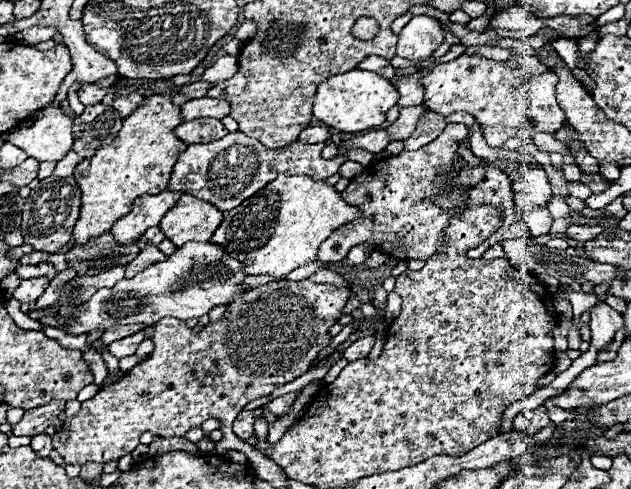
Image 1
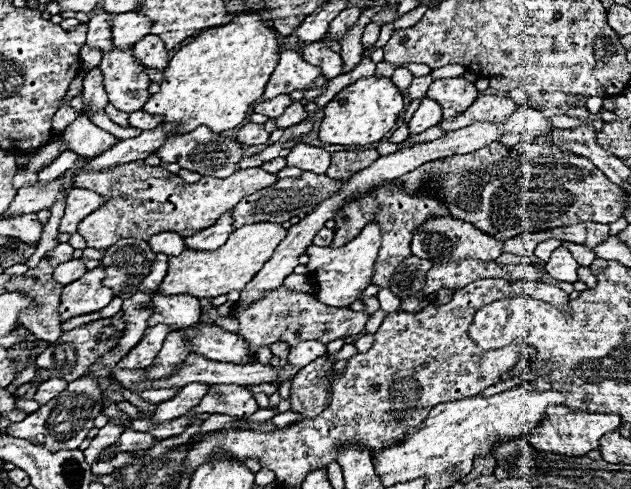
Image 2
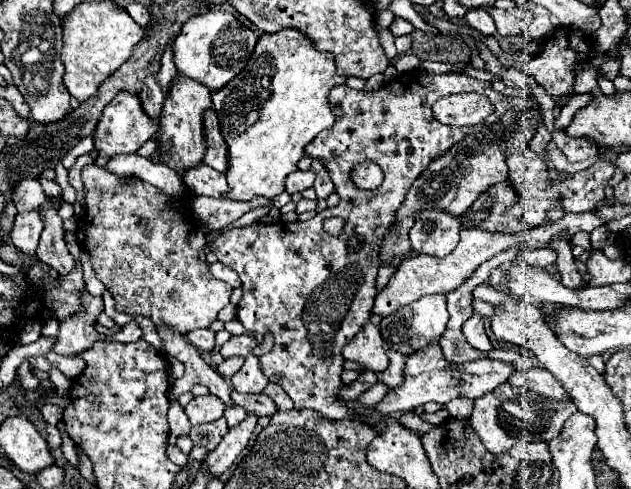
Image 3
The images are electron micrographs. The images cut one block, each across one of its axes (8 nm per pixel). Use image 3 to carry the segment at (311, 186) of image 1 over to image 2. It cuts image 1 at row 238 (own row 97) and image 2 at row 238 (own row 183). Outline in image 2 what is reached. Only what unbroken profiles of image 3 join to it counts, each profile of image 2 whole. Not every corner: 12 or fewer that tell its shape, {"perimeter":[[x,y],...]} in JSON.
{"perimeter":[[234,230],[218,250],[170,258],[160,294],[216,298],[244,286],[286,238]]}

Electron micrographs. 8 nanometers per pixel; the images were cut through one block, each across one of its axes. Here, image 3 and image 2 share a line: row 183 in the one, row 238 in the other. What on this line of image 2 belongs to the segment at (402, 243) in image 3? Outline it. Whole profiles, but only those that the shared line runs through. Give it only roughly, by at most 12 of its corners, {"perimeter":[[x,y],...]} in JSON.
{"perimeter":[[458,218],[416,230],[412,254],[434,264],[496,260],[504,242]]}

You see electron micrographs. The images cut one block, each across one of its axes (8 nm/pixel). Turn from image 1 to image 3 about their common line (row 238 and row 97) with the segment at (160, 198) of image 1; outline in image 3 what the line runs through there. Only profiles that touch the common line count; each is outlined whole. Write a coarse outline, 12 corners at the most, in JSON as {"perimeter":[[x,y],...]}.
{"perimeter":[[118,94],[94,130],[98,156],[134,154],[158,122]]}

